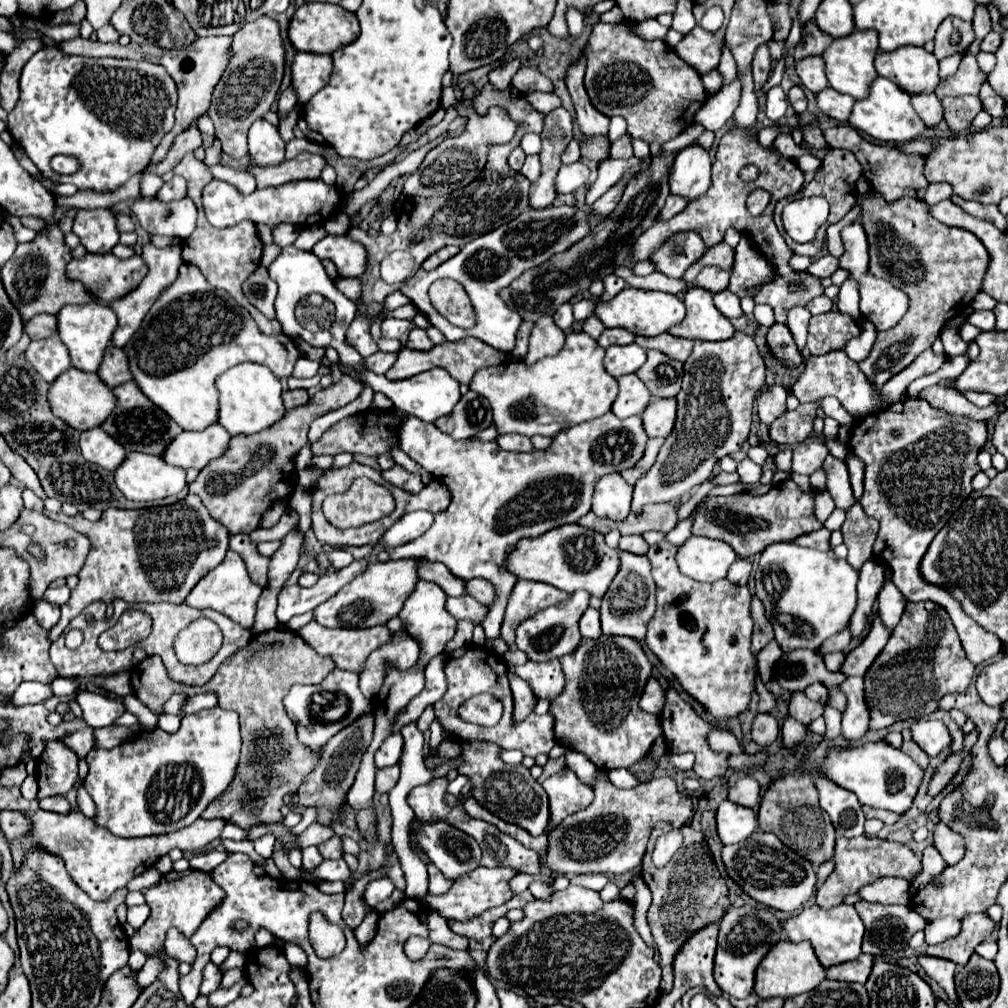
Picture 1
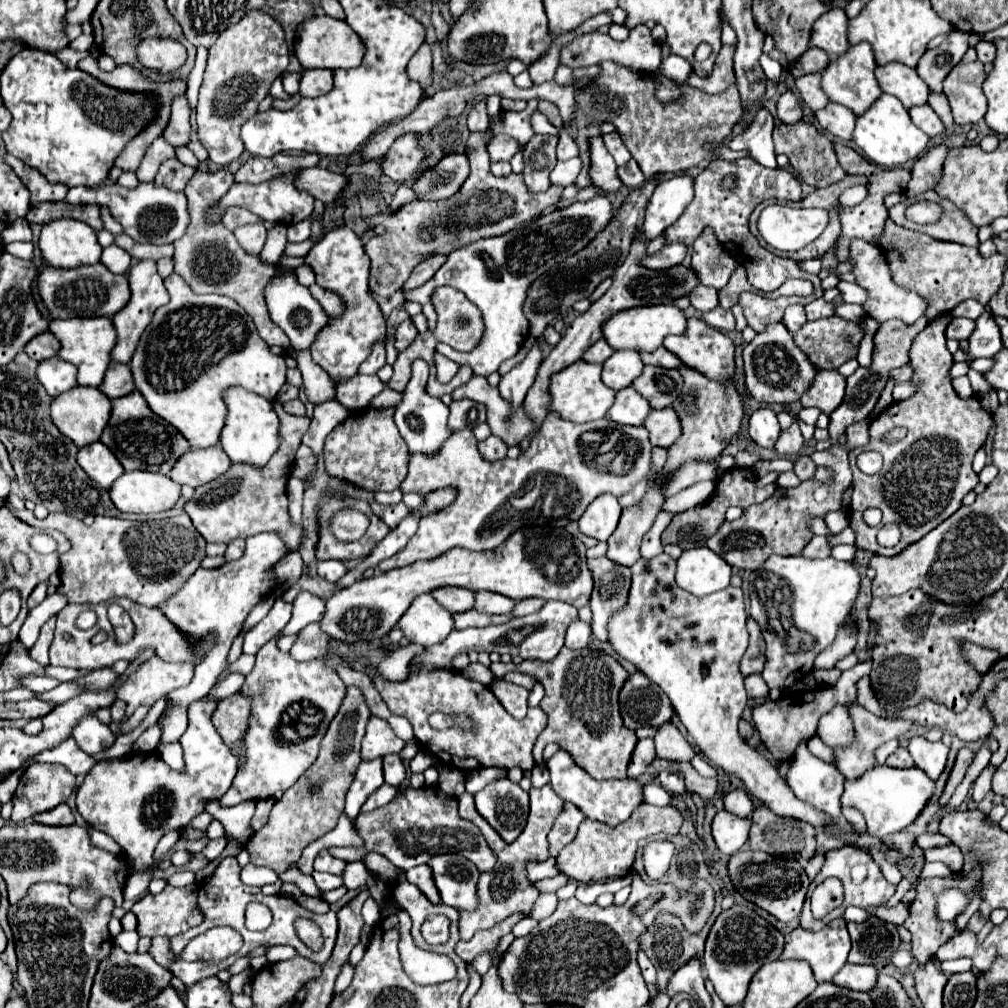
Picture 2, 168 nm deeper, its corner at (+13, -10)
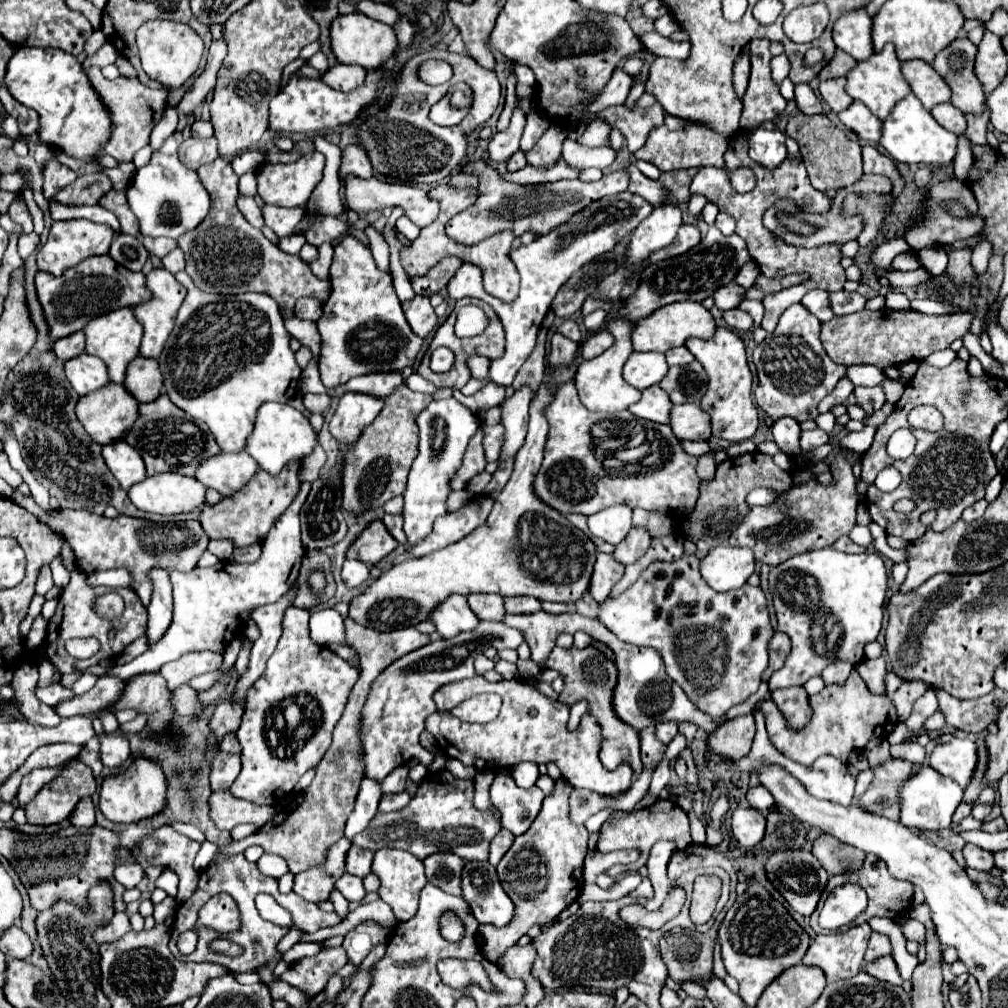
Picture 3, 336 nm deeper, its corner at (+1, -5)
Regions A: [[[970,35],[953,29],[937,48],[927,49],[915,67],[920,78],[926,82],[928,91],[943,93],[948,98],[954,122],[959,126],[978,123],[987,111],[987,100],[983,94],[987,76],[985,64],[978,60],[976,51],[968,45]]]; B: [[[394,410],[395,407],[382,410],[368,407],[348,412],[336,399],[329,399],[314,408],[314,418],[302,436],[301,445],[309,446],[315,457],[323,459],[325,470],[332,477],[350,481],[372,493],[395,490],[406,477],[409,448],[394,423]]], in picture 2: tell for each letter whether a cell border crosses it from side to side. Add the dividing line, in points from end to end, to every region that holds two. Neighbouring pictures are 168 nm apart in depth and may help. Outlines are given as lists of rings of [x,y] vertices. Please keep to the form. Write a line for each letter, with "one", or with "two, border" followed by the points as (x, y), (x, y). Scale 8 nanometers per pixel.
A: two, border (970, 47), (963, 54), (961, 60), (945, 76), (942, 81), (943, 92)
B: two, border (348, 412), (345, 418), (325, 438), (322, 457)

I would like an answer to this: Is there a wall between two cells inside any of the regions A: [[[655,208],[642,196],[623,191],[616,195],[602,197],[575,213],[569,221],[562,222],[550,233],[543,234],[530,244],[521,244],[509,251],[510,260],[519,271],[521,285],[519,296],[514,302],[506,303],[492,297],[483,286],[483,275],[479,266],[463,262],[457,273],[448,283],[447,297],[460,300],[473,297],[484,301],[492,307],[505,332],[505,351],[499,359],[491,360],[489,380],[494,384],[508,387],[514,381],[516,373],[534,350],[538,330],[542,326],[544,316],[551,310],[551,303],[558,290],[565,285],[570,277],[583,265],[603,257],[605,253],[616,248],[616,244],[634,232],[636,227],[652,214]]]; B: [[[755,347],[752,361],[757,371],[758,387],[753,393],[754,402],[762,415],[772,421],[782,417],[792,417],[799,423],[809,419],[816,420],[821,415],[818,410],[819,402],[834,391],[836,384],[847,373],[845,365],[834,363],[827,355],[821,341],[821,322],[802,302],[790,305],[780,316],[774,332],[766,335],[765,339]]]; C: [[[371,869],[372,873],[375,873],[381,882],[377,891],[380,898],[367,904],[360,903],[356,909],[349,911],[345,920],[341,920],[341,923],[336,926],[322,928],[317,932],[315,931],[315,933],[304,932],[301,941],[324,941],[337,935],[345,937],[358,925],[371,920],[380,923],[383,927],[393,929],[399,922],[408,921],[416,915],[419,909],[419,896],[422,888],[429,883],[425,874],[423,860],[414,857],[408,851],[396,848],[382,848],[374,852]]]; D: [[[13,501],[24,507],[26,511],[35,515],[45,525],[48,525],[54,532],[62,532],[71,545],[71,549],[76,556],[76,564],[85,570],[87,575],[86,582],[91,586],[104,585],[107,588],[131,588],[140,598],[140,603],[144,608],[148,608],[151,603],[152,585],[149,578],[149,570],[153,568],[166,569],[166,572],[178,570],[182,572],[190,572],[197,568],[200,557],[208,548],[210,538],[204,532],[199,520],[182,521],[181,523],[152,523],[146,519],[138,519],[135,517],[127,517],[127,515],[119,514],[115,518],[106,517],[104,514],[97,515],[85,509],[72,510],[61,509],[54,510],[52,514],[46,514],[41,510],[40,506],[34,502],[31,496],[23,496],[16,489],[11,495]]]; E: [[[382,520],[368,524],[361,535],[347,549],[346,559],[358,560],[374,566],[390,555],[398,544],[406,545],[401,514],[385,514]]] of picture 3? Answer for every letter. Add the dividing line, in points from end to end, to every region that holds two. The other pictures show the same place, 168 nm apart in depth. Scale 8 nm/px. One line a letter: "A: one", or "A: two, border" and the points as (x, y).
A: one
B: one
C: two, border (379, 899), (383, 900), (391, 908), (394, 916), (399, 921)
D: two, border (88, 573), (123, 566), (131, 575), (131, 587)
E: two, border (382, 520), (381, 522), (387, 532), (398, 543)

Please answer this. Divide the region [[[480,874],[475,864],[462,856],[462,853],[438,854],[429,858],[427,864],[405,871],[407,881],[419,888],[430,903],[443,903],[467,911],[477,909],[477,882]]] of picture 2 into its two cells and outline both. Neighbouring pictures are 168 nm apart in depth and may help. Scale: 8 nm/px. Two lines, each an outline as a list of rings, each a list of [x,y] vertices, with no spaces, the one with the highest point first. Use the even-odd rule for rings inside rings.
[[[462,853],[438,854],[427,862],[441,903],[454,909],[477,909],[477,882],[481,872]]]
[[[421,864],[415,868],[410,868],[410,870],[405,871],[405,876],[408,882],[414,884],[414,886],[419,888],[422,894],[426,895],[430,903],[441,903],[438,889],[434,885],[433,875],[427,864]]]

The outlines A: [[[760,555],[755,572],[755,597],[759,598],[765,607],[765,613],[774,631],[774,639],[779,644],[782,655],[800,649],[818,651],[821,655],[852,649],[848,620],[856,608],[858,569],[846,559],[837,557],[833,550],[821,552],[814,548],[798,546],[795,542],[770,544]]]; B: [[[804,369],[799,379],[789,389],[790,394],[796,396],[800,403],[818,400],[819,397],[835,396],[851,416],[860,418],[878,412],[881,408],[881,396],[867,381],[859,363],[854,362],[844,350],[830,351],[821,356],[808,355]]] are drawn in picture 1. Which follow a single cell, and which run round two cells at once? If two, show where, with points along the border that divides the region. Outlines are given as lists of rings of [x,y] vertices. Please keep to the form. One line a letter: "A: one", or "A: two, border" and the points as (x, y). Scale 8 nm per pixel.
A: two, border (847, 628), (845, 627), (837, 634), (828, 638), (818, 648), (818, 651)
B: one

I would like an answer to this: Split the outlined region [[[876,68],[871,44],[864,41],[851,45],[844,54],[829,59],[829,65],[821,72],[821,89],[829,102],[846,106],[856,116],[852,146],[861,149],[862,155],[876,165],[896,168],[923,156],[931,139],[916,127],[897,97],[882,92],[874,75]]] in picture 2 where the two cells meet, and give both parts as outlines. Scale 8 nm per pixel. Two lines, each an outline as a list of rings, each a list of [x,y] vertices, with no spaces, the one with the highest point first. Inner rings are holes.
[[[864,41],[851,45],[844,54],[829,59],[829,65],[821,72],[821,89],[829,102],[842,104],[852,110],[855,116],[860,116],[883,94],[874,75],[876,68],[871,44]]]
[[[883,93],[866,113],[856,116],[851,144],[854,148],[861,149],[862,155],[876,165],[896,168],[908,160],[923,156],[930,146],[930,140],[930,137],[912,122],[908,109],[904,108],[902,102],[891,94]]]

